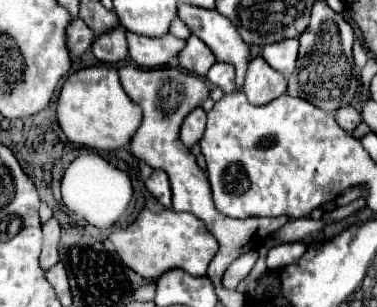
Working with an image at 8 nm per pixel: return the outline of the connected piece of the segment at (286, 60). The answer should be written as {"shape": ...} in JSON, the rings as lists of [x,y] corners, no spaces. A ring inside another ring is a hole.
{"shape":[[[284,39],[280,43],[272,43],[272,45],[264,47],[262,57],[270,67],[284,73],[284,77],[290,77],[292,71],[296,69],[296,61],[298,61],[298,41]]]}

